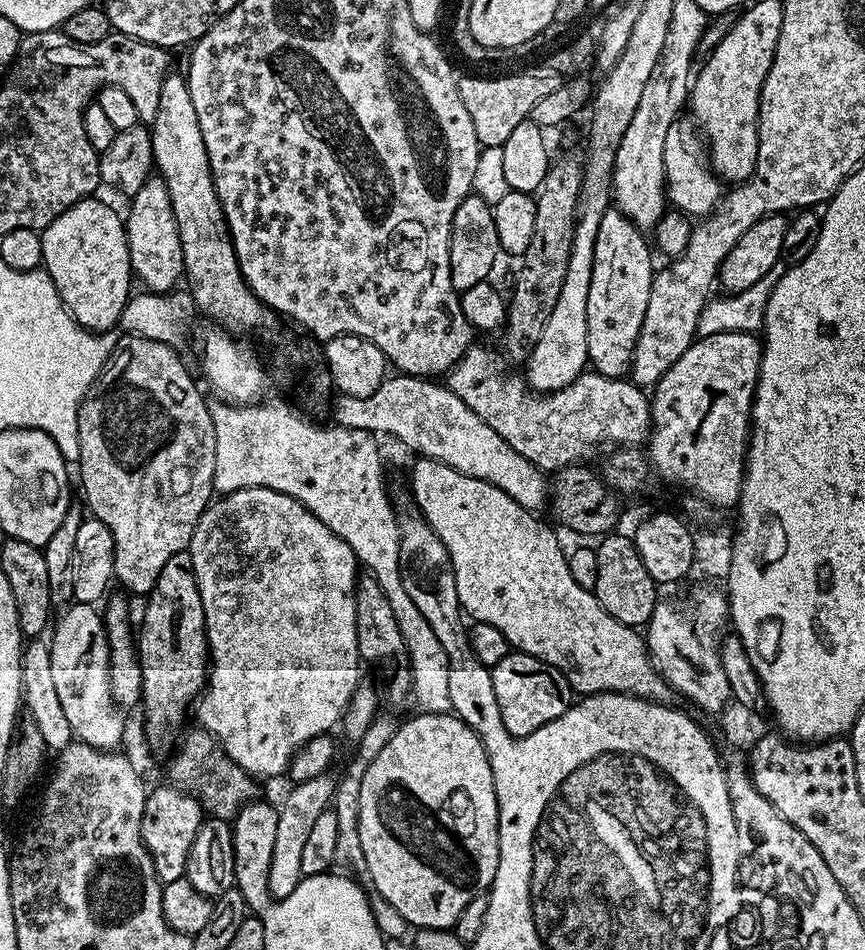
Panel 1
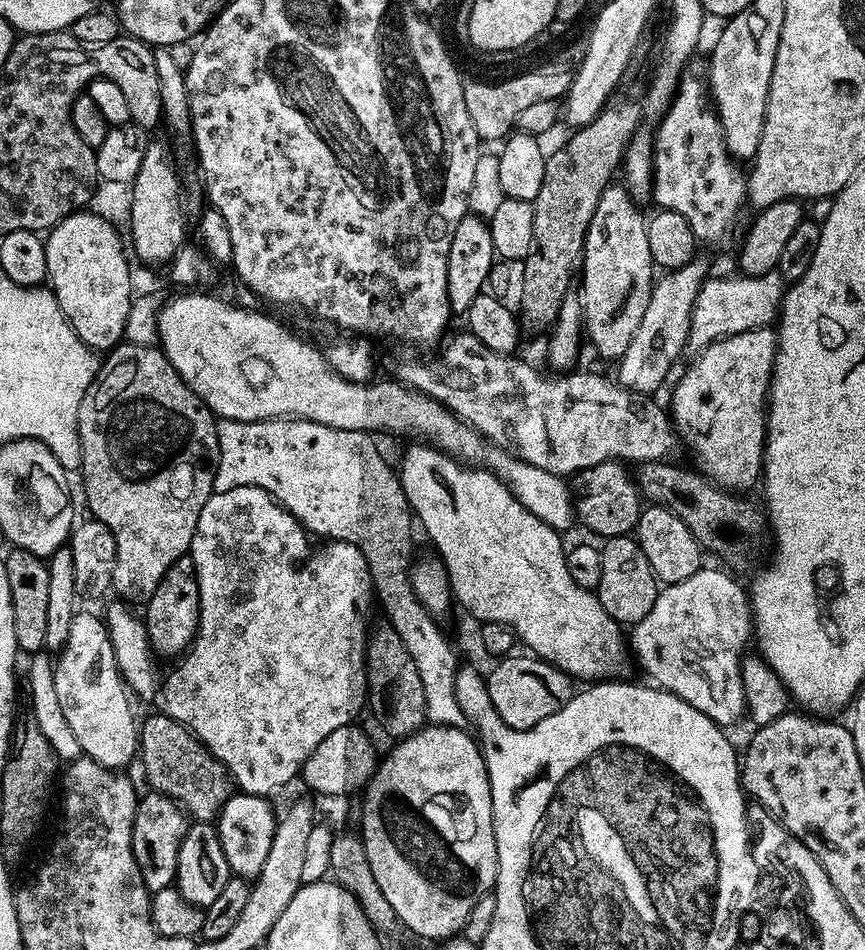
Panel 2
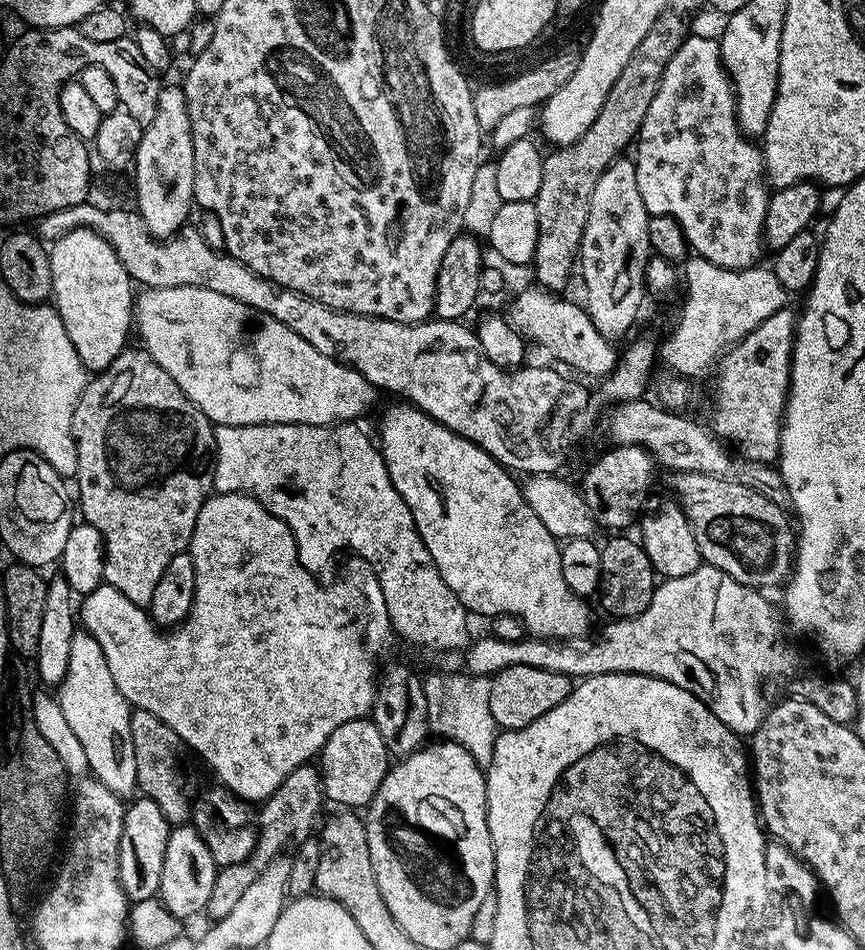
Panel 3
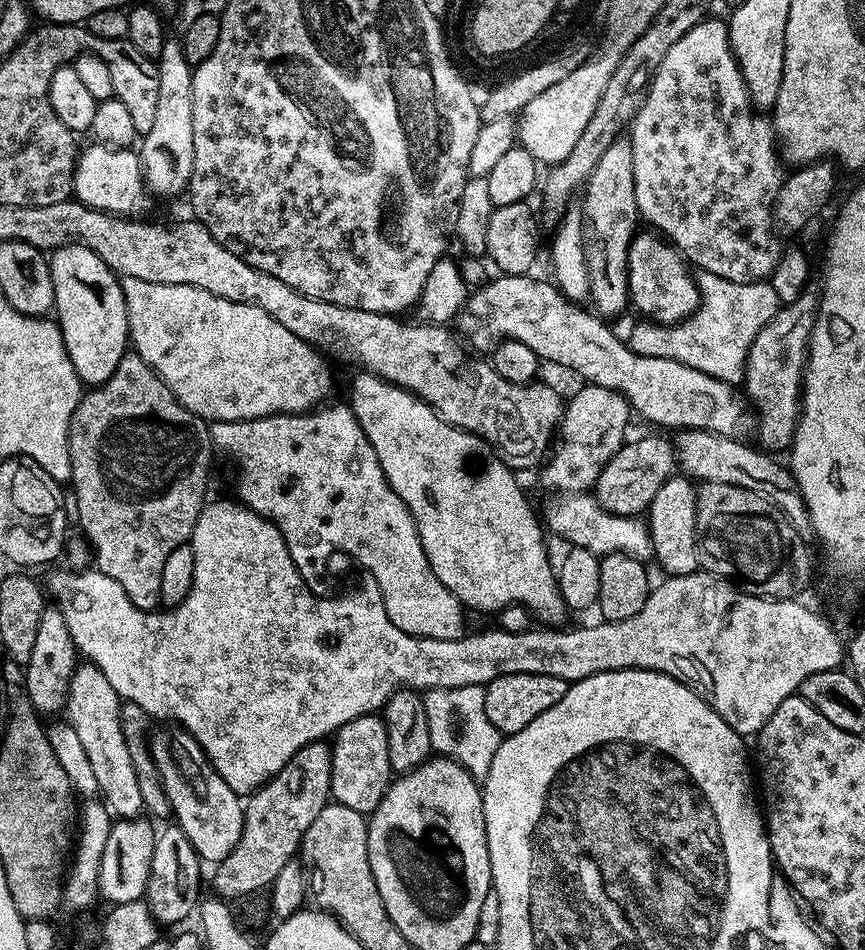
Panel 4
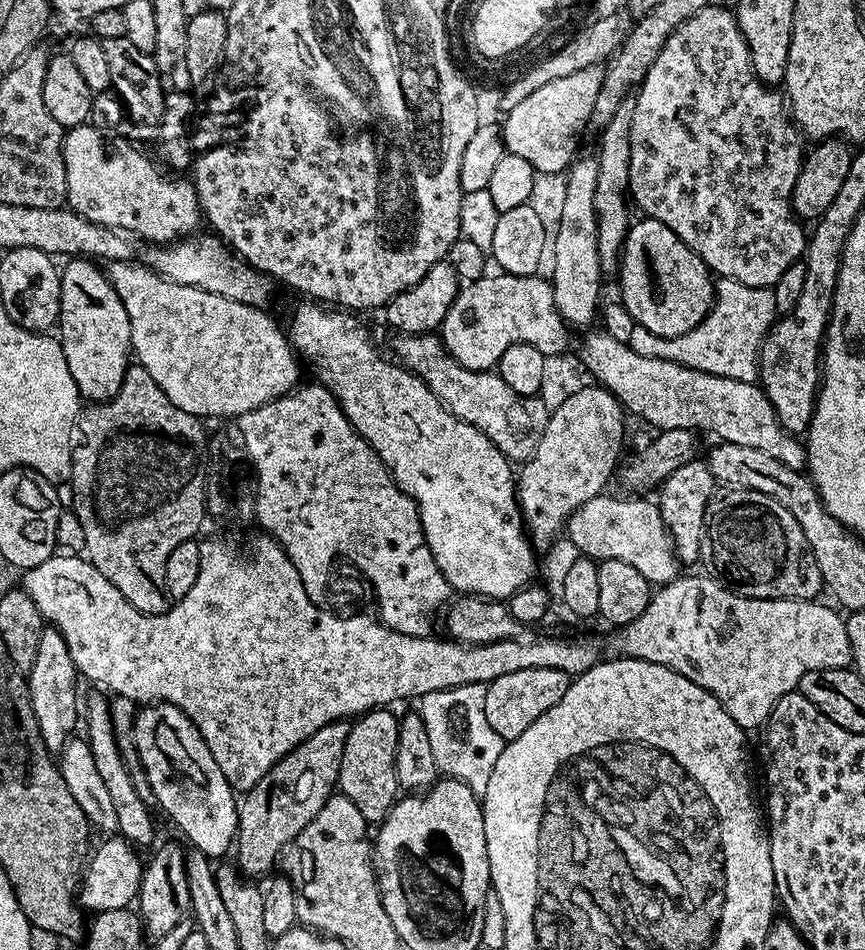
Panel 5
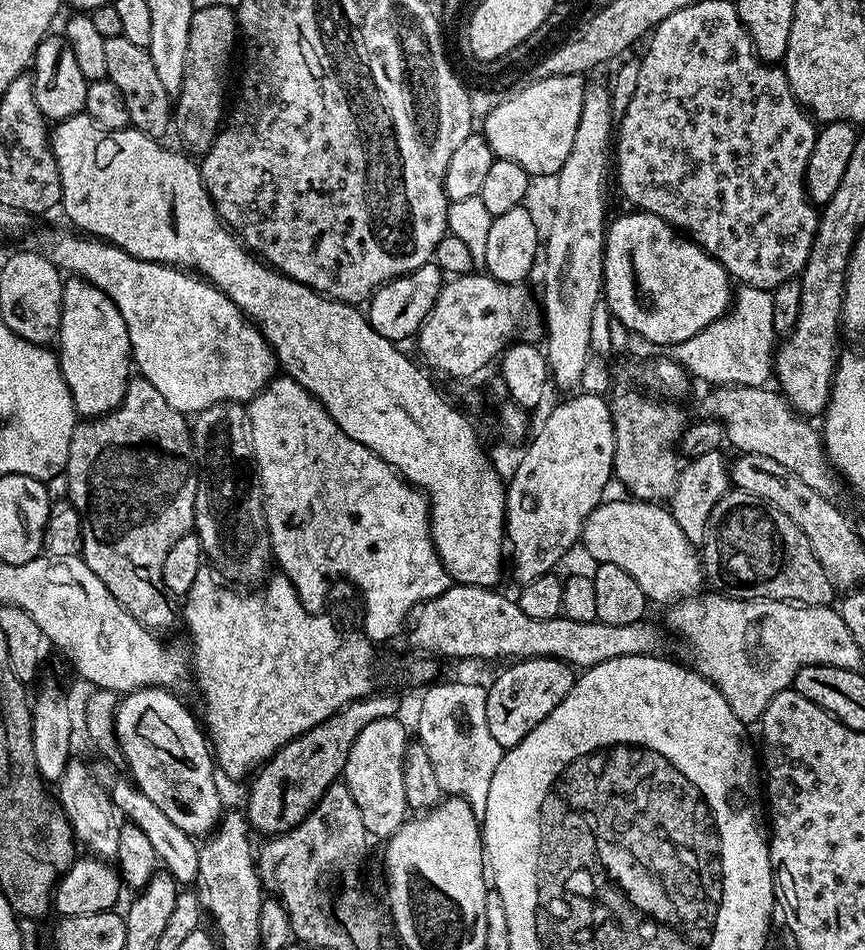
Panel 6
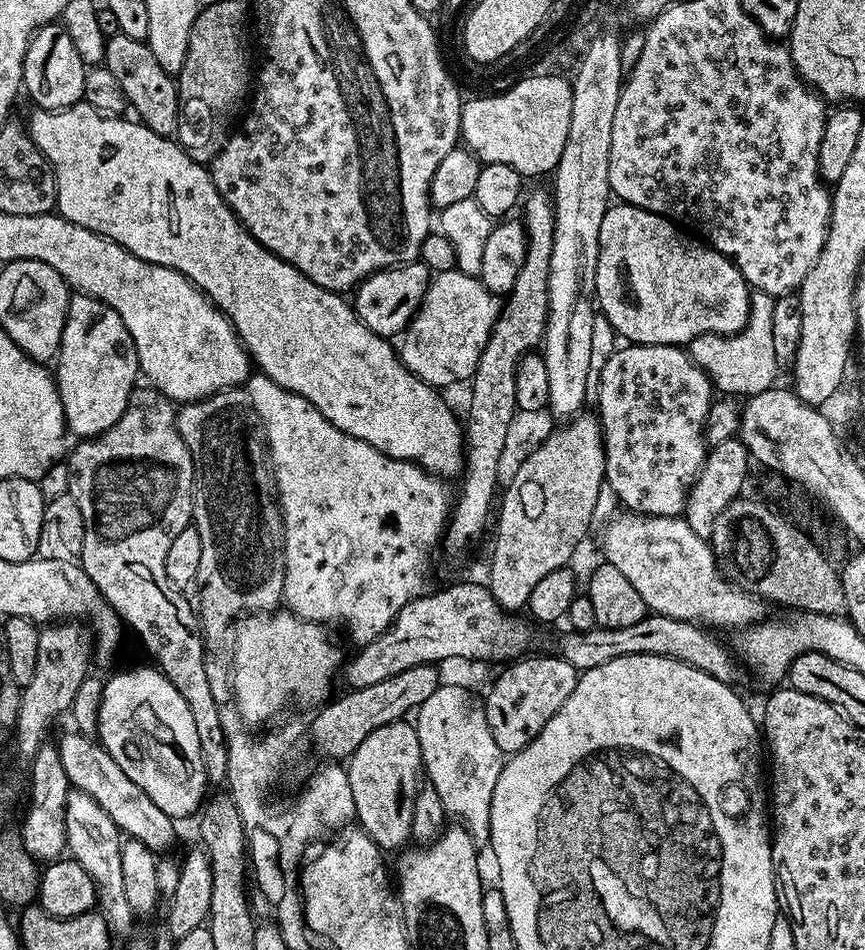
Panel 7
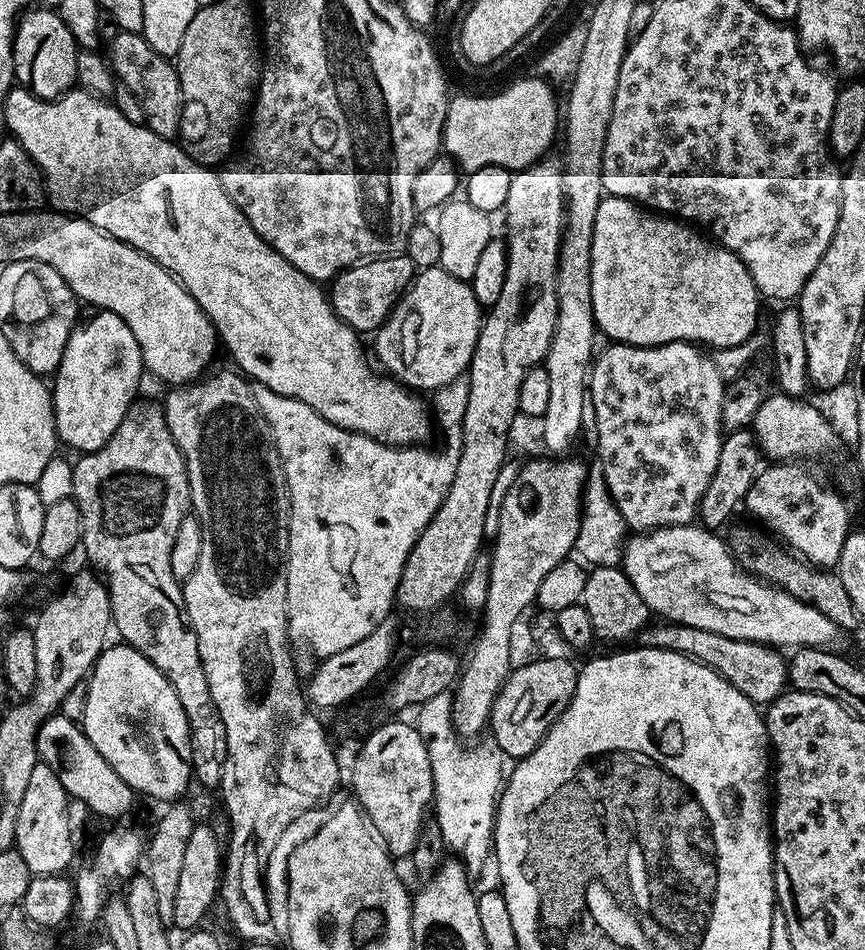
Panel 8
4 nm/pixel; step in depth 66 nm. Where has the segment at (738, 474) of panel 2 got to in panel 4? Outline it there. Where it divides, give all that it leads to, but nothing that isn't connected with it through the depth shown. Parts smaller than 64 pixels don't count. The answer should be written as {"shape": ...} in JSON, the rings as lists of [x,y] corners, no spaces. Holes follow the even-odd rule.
{"shape":[[[810,286],[792,304],[780,306],[774,316],[758,330],[758,338],[754,338],[744,363],[742,392],[754,409],[758,428],[760,424],[759,447],[772,454],[779,453],[779,448],[787,449],[791,445],[792,436],[796,433],[796,424],[800,420],[804,373],[808,362],[808,343],[814,330],[816,311],[820,309],[820,298],[821,293],[817,289],[815,292],[815,287]]]}

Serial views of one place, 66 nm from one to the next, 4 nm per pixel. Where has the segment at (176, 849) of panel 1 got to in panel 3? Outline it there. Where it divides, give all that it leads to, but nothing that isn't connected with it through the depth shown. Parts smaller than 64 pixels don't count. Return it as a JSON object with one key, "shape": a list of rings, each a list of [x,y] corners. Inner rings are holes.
{"shape":[[[146,795],[133,799],[125,807],[122,822],[122,838],[118,846],[118,870],[120,885],[129,901],[151,900],[159,893],[162,882],[162,862],[166,862],[166,842],[172,828],[158,806]]]}

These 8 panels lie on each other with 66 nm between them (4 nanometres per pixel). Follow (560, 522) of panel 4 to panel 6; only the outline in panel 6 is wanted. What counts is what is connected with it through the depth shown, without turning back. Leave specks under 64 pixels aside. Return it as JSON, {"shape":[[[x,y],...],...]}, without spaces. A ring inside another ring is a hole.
{"shape":[[[611,498],[605,499],[601,504],[596,507],[586,518],[584,523],[584,531],[582,533],[582,548],[589,552],[593,556],[593,561],[596,564],[613,564],[614,566],[622,566],[622,570],[626,570],[626,574],[630,574],[630,578],[634,578],[634,582],[638,582],[638,586],[642,588],[645,596],[649,601],[656,602],[656,600],[668,600],[667,602],[675,602],[684,599],[686,596],[699,593],[700,580],[702,581],[702,560],[698,555],[696,557],[697,549],[686,538],[686,534],[682,534],[682,529],[679,528],[678,522],[674,522],[671,511],[663,503],[649,502],[647,500],[637,500],[635,498],[623,498],[624,500],[611,500]]]}

